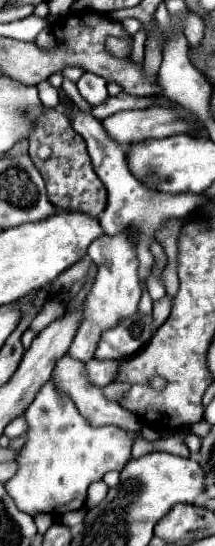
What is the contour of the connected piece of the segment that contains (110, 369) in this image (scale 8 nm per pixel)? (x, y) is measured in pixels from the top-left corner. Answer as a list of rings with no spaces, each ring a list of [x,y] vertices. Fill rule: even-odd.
[[[90,360],[86,364],[86,378],[96,384],[96,386],[106,386],[114,380],[116,376],[116,360]]]

